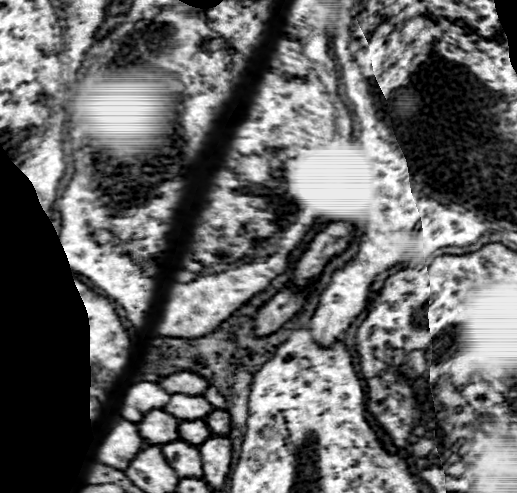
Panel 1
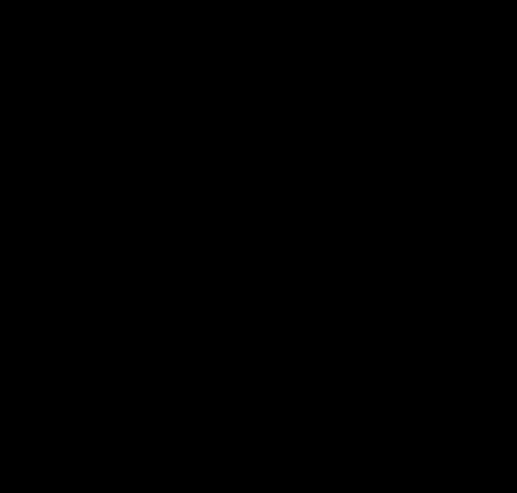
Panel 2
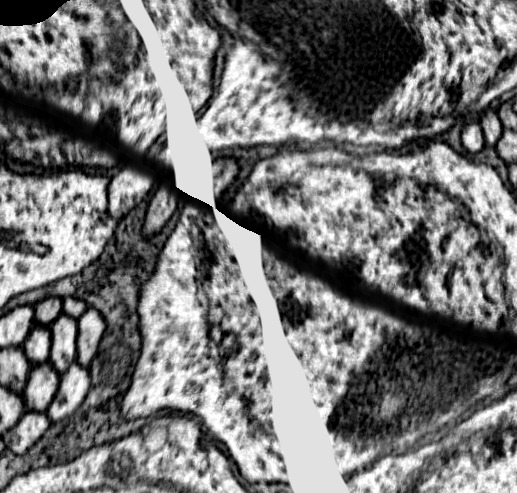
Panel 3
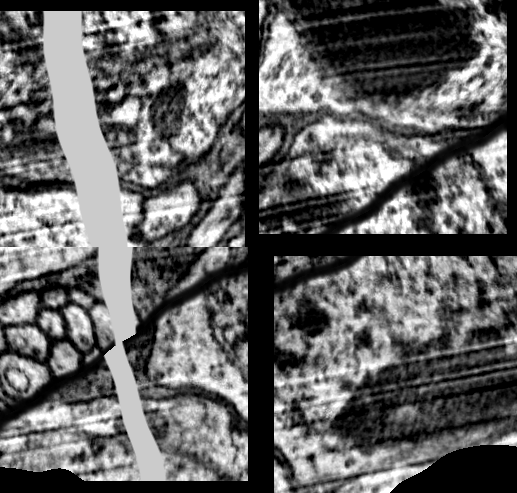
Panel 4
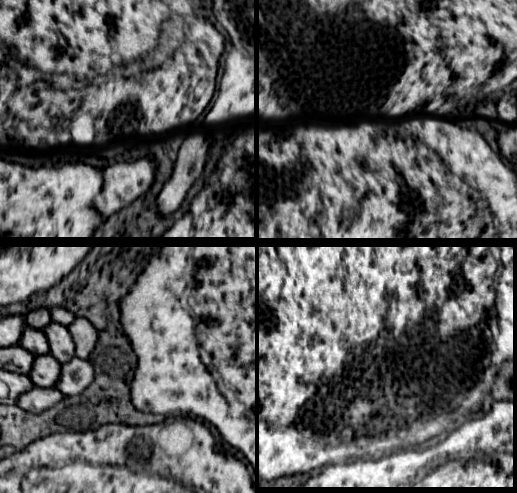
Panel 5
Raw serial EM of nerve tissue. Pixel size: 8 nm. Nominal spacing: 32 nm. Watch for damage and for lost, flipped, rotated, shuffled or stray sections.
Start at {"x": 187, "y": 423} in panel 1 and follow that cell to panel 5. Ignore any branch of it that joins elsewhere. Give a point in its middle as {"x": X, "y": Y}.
{"x": 36, "y": 342}

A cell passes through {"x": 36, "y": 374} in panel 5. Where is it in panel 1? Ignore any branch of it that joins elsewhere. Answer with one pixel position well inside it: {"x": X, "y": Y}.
{"x": 157, "y": 426}

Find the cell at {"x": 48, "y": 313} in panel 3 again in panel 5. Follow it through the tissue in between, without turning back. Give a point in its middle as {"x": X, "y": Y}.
{"x": 37, "y": 320}

